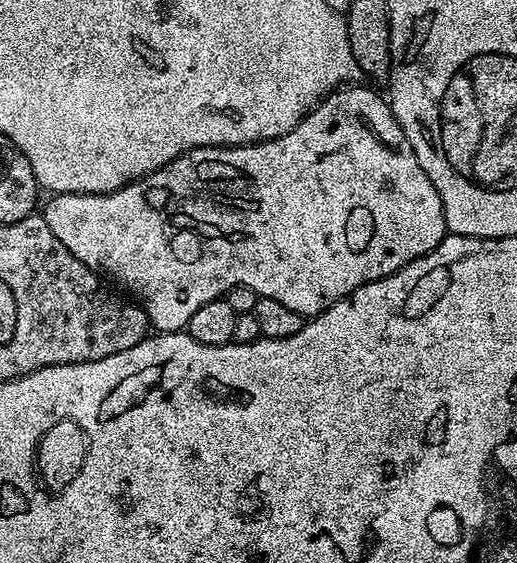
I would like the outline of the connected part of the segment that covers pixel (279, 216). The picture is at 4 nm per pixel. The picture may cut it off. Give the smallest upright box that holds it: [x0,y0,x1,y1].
[40,86,448,332]

